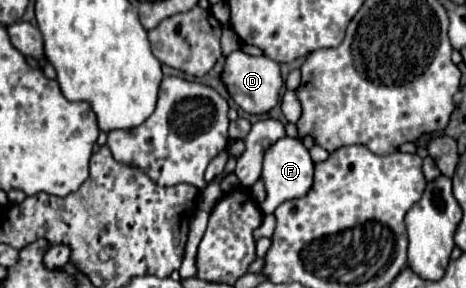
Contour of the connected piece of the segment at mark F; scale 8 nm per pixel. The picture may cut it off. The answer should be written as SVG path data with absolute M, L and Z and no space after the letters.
M284 137L278 143L274 143L266 153L264 153L264 167L262 167L262 179L266 185L266 201L260 205L260 209L268 215L274 213L274 209L290 199L300 199L304 197L314 181L314 163L308 155L308 149L302 145L300 139Z

